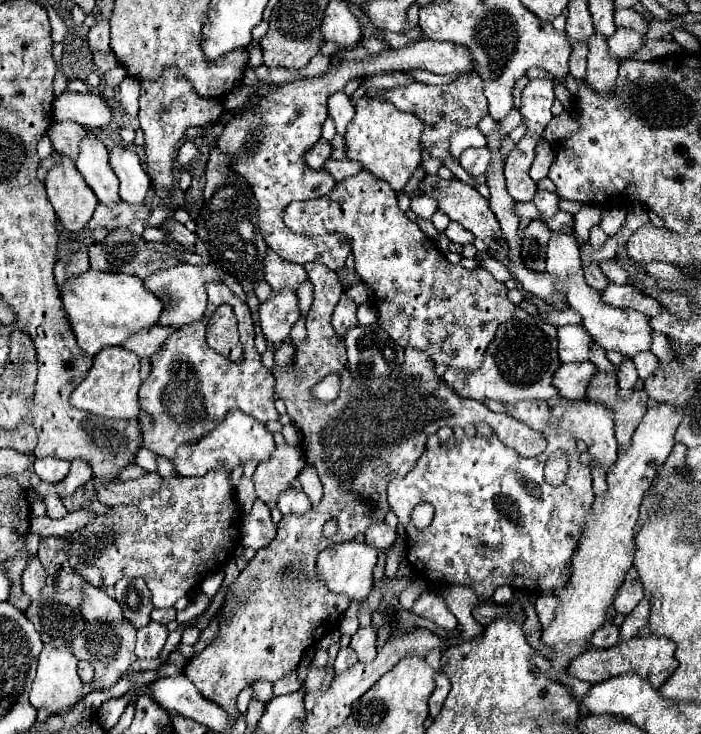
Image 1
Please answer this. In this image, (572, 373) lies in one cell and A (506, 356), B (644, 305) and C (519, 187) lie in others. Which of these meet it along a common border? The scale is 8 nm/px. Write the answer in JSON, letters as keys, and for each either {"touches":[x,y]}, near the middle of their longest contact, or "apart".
{"A":{"touches":[551,380]},"B":"apart","C":"apart"}

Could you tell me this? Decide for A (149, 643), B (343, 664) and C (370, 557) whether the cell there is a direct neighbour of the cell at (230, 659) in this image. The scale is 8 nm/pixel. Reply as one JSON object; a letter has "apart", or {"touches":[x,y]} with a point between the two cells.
{"A":"apart","B":"apart","C":{"touches":[325,585]}}

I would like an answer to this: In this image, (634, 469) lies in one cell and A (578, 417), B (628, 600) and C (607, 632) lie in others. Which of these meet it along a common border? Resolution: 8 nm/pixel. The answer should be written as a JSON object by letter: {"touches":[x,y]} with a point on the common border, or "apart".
{"A":{"touches":[615,459]},"B":{"touches":[617,591]},"C":{"touches":[594,632]}}

